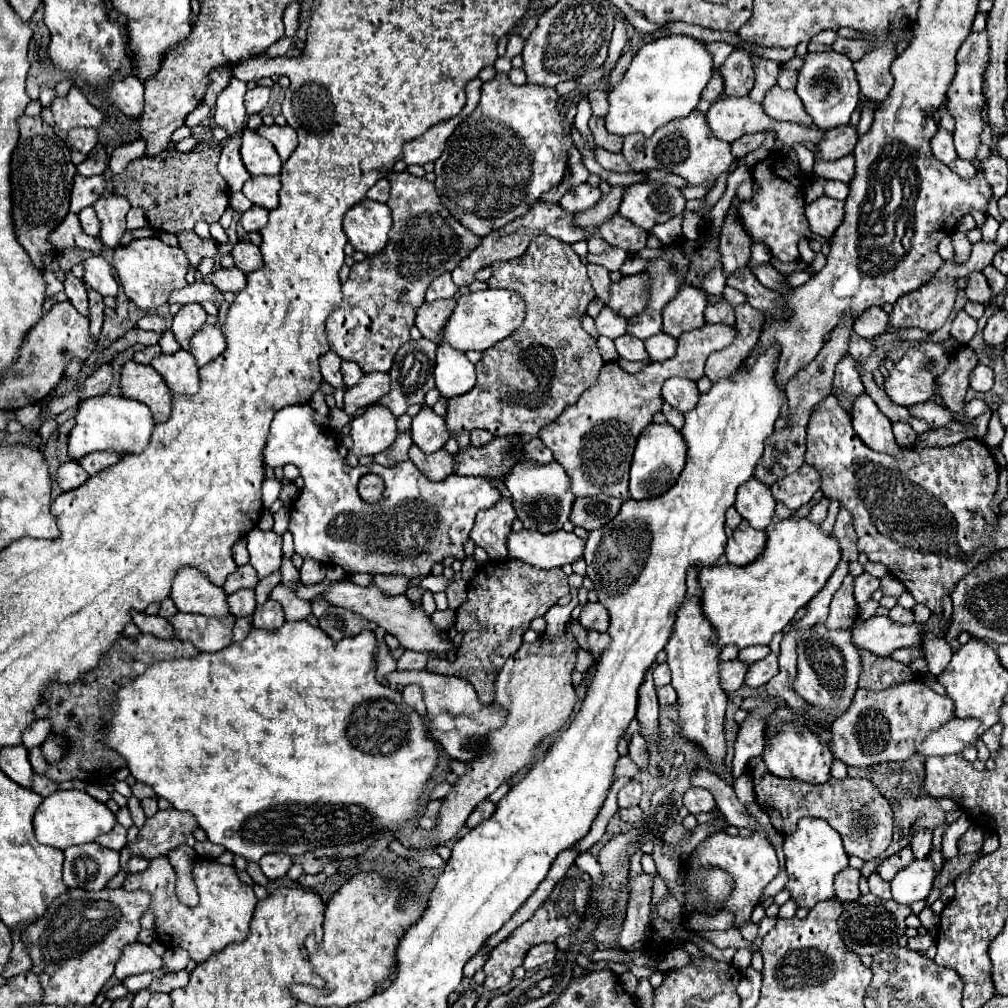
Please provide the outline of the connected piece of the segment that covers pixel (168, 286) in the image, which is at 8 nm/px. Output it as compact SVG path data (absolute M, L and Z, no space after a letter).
M140 238L132 240L128 246L118 246L114 250L114 268L118 280L128 296L138 308L142 310L156 310L158 306L166 304L170 292L184 288L186 270L190 262L180 246L168 246L160 238Z

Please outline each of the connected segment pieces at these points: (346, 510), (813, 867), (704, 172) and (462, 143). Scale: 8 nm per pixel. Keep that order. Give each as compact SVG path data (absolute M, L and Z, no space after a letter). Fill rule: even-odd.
M310 404L286 406L276 412L268 444L264 448L264 460L270 468L283 467L294 464L300 468L300 476L304 478L304 488L300 496L292 504L292 518L290 518L290 532L294 536L296 554L312 558L320 564L336 564L342 566L344 572L392 572L404 574L408 578L416 578L420 574L430 574L434 562L442 562L444 558L452 556L464 560L464 542L470 536L474 526L474 518L480 510L490 508L500 500L500 492L494 488L490 478L484 476L470 476L470 478L444 478L440 482L428 480L410 460L396 464L396 466L380 466L372 462L370 466L348 466L346 458L338 452L338 440L334 432L314 422L314 410ZM364 474L378 474L386 482L384 496L376 504L368 504L358 494L358 480Z
M802 818L798 822L798 830L784 838L784 856L786 856L786 870L790 874L790 880L788 880L786 888L790 890L792 900L796 900L798 906L812 908L818 902L834 898L834 876L840 870L848 868L848 854L846 854L844 846L842 846L840 834L826 820L822 820L822 818Z
M692 112L686 118L674 120L666 124L664 128L656 130L652 138L646 138L642 134L630 134L624 138L624 148L622 154L626 162L636 170L636 172L646 172L652 168L660 168L672 174L678 174L688 182L688 186L698 186L698 184L714 184L716 178L734 164L734 154L730 150L728 142L722 142L714 138L708 132L706 118L700 112Z
M496 74L482 88L476 110L452 132L442 156L434 162L436 190L442 204L462 226L478 236L486 236L504 224L526 214L536 200L558 186L568 170L568 152L572 148L570 134L564 134L564 116L558 110L558 94L554 88L538 88L536 84L516 86L508 74Z

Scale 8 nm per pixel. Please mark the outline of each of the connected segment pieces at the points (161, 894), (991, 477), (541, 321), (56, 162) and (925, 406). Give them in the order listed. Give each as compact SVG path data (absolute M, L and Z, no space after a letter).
M166 856L150 860L150 866L144 872L128 876L126 882L124 882L124 888L126 890L146 890L146 892L152 894L150 908L156 912L156 934L162 938L162 944L172 946L172 948L178 948L178 946L186 948L190 952L192 960L204 962L208 956L218 954L220 950L224 950L232 942L242 942L250 934L250 920L252 920L254 906L256 906L258 900L256 900L252 888L246 886L236 876L234 866L224 866L224 864L218 864L214 860L198 858L196 866L194 866L194 880L196 880L198 894L200 894L200 904L194 906L194 908L190 908L190 906L186 906L186 904L182 904L178 900L178 896L174 892L176 890L176 872L174 872L174 868L172 868L172 864L170 864L170 860Z
M834 394L826 396L818 406L812 408L808 422L808 450L806 464L818 468L822 476L822 492L830 500L838 500L840 506L846 506L854 516L854 528L858 534L858 550L864 552L872 562L884 564L906 590L914 596L918 604L926 604L932 610L932 618L926 624L924 652L928 672L940 676L946 664L952 658L952 650L944 636L936 634L936 624L942 618L942 598L952 594L958 580L970 574L978 564L994 556L994 548L980 548L986 528L998 520L998 514L992 510L992 498L998 488L998 466L990 450L976 438L968 438L948 448L904 448L898 456L886 456L868 448L856 436L852 418L848 412L842 412Z
M534 236L524 256L514 258L512 262L494 262L492 272L494 274L488 280L488 286L516 290L526 302L526 320L512 336L484 350L482 360L476 364L476 386L462 396L448 398L448 412L444 418L446 428L452 438L464 430L472 432L476 428L488 430L494 436L518 434L524 438L534 438L542 426L554 422L568 404L574 404L584 390L598 382L598 372L604 360L598 352L596 338L582 328L586 306L596 294L586 274L586 264L582 264L580 256L570 248L570 244L552 236Z
M24 116L20 122L20 140L12 156L12 198L16 236L36 268L42 268L42 256L52 252L48 234L64 220L70 206L70 190L76 166L70 162L70 148L56 136L40 116Z
M928 400L928 402L922 402L922 404L914 404L910 408L910 414L914 418L926 420L932 430L938 430L942 426L948 426L952 422L950 410L944 408L944 406L940 406L940 404L936 404L934 400Z

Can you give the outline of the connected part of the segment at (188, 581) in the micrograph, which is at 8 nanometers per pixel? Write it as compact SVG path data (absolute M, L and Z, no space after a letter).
M182 568L176 574L170 598L180 612L194 612L212 618L224 618L230 614L226 592L206 580L196 568Z

